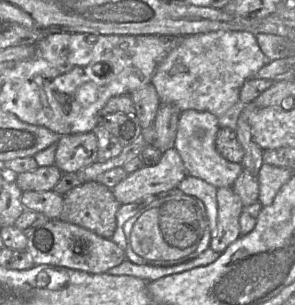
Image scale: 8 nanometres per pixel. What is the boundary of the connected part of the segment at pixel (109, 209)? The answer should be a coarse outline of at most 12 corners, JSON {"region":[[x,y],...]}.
{"region":[[85,181],[63,195],[60,219],[110,239],[121,204]]}

